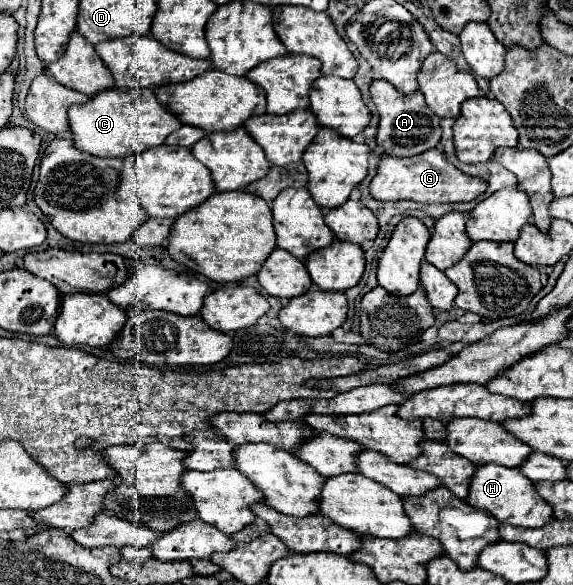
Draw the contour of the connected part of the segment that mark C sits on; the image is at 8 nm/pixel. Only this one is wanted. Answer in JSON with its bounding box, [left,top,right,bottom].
[68,88,182,157]

